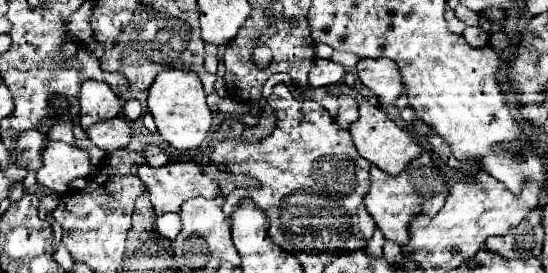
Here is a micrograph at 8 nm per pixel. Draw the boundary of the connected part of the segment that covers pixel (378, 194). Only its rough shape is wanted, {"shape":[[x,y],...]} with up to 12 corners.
{"shape":[[421,151],[399,175],[371,165],[363,199],[383,237],[409,243],[417,213],[435,215],[445,175]]}

